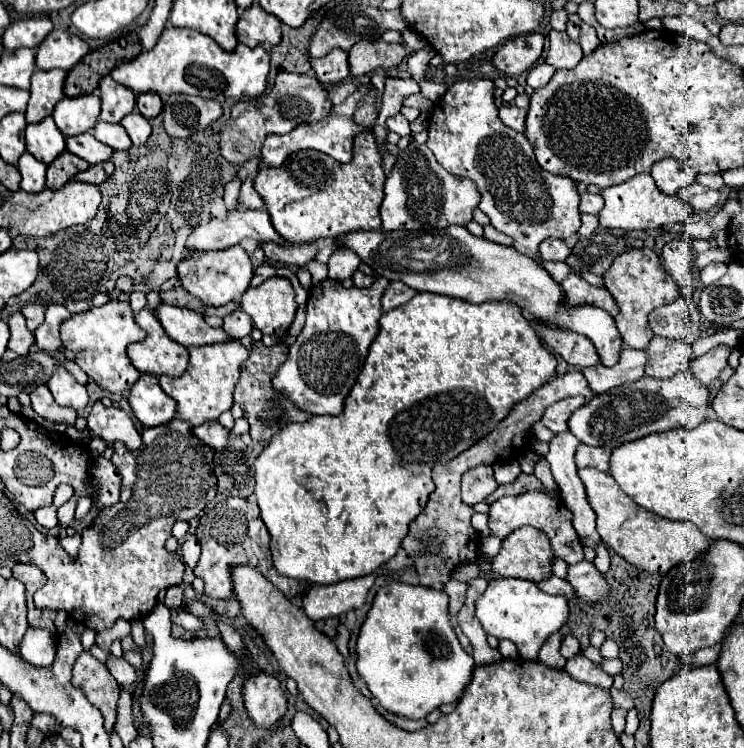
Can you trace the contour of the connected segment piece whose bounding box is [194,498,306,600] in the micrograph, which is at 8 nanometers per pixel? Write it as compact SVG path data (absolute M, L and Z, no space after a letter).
M228 498L222 504L216 504L212 510L200 517L200 526L196 528L196 536L202 546L202 556L194 568L194 574L204 580L206 588L204 594L210 598L230 598L232 596L232 578L230 578L230 566L232 564L250 564L258 568L286 598L294 598L300 594L306 586L294 578L278 574L278 570L272 564L270 556L270 534L260 518L260 510L254 502L244 498Z

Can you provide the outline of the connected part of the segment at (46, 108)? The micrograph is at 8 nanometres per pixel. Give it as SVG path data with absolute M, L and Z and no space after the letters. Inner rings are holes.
M36 70L32 74L26 122L40 122L52 114L56 102L64 98L64 78L64 70Z

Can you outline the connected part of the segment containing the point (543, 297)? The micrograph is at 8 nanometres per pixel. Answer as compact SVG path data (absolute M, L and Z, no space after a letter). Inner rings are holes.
M448 226L448 230L432 232L358 230L338 238L338 242L344 248L352 248L362 262L390 282L402 280L418 292L454 296L476 304L488 300L508 300L522 310L528 310L538 322L550 328L564 328L588 336L594 342L604 366L618 362L622 342L614 318L606 310L592 304L568 304L564 300L562 286L540 264L510 246L500 246L486 238L478 238L462 226Z

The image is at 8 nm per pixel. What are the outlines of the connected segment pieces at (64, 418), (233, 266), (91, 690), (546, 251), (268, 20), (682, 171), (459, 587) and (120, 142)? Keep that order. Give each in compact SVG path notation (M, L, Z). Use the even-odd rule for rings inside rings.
M38 386L36 390L32 390L30 400L32 400L32 408L38 416L42 416L50 422L56 422L56 424L68 424L68 426L76 424L76 416L78 416L76 410L58 406L46 386Z
M232 246L228 250L214 250L206 254L188 254L178 262L178 278L184 290L192 296L200 298L204 306L224 306L236 298L240 298L252 280L254 268L250 264L250 256L242 246Z
M82 652L72 668L72 686L84 690L88 702L104 714L104 728L112 732L120 686L106 664L96 660L90 652Z
M548 238L538 246L538 254L544 262L560 262L560 260L566 260L566 256L570 254L570 248L566 246L564 240Z
M256 4L244 10L236 22L238 42L252 48L258 44L262 44L264 48L272 48L280 42L280 36L282 36L280 20L272 18L272 14L268 14L266 10L260 10L260 6Z
M664 158L652 166L652 178L664 194L678 194L696 180L696 172L676 158Z
M450 580L450 582L446 582L444 584L444 592L448 594L448 598L450 598L450 616L454 616L460 608L462 608L462 604L464 604L464 598L466 598L466 584L464 582L458 582L458 580Z
M100 120L94 126L94 136L114 150L128 150L132 146L132 142L128 142L126 130L120 124L110 124L110 122Z

